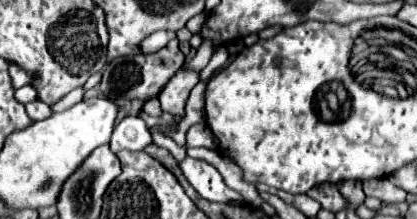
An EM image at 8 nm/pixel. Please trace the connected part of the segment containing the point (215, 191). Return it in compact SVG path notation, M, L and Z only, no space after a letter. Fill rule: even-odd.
M185 158L179 162L179 168L183 176L189 180L189 184L211 202L241 202L241 194L231 190L215 166L195 158Z

